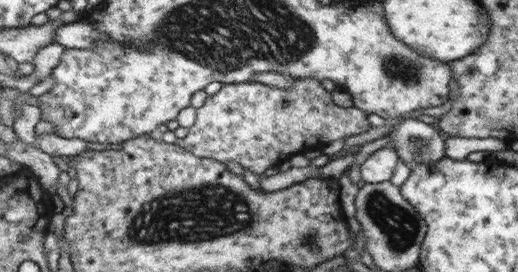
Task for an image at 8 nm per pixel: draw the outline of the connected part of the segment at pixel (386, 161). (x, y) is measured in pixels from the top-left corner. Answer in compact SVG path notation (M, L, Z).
M380 148L372 152L359 165L360 183L381 183L391 177L397 165L397 155L393 148Z

